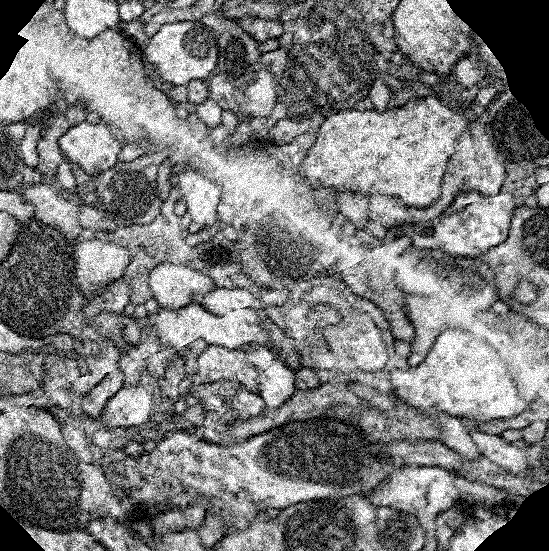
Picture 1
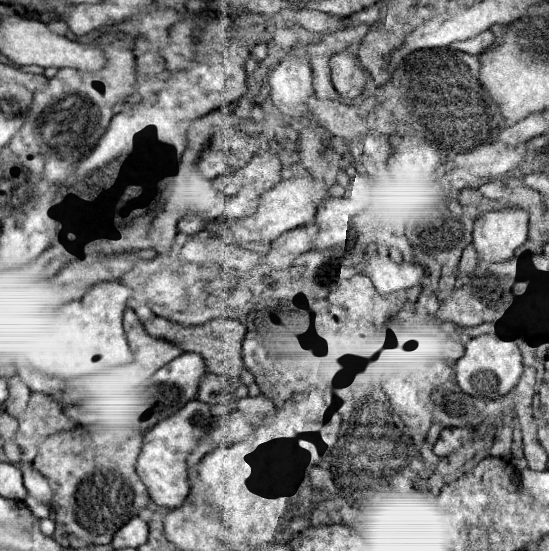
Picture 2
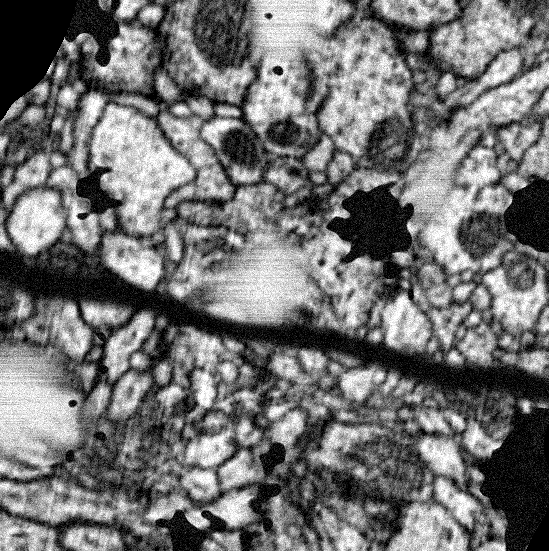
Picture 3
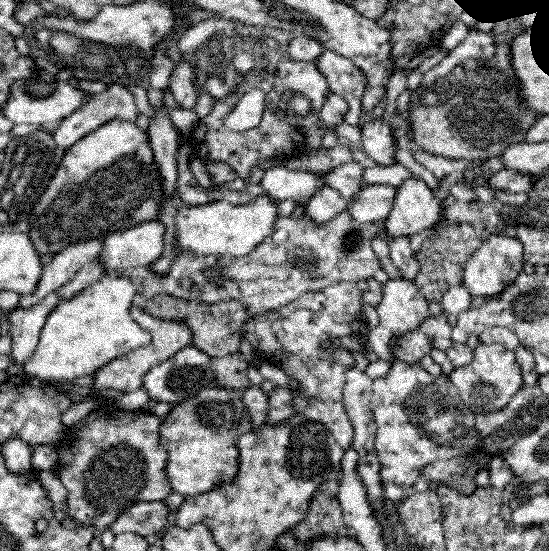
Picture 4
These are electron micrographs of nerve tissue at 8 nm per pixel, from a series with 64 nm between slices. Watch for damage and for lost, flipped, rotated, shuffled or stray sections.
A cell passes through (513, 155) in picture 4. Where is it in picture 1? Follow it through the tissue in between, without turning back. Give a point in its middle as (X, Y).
(52, 209)

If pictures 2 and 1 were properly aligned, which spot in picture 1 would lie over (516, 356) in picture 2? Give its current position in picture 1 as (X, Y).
(156, 39)

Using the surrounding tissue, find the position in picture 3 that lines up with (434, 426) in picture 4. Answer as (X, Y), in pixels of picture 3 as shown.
(492, 219)

